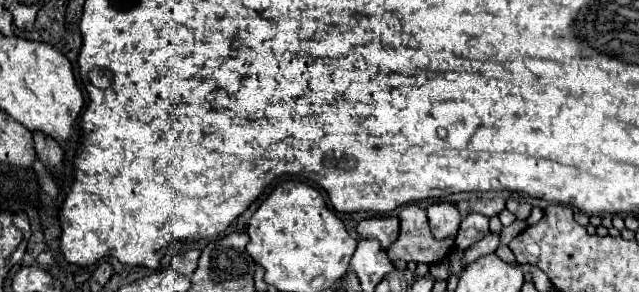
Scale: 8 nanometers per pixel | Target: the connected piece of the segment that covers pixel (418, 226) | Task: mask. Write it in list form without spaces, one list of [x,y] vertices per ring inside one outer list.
[[[406,205],[400,213],[400,235],[398,239],[386,249],[390,261],[396,261],[396,259],[402,259],[402,261],[414,261],[414,263],[426,263],[426,265],[432,265],[432,263],[438,263],[442,261],[444,257],[450,255],[450,251],[454,249],[454,237],[450,239],[434,239],[434,235],[430,233],[430,227],[428,227],[428,217],[426,217],[426,211],[418,205]]]

